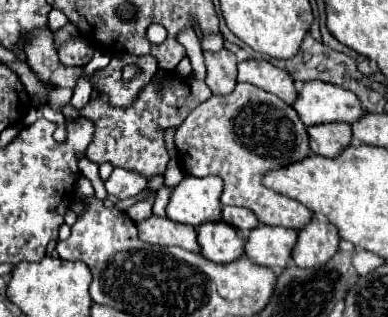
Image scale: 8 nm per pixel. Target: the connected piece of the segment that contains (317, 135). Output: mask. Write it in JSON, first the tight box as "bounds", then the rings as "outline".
{"bounds":[307,124,353,158],"outline":[[[319,124],[307,128],[311,136],[313,154],[321,154],[325,158],[339,156],[353,140],[353,132],[349,124]]]}

